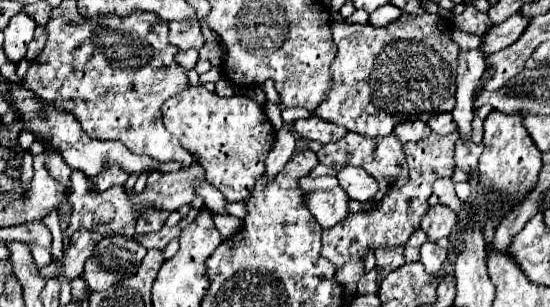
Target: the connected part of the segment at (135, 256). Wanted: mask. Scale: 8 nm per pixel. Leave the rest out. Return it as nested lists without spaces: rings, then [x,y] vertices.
[[[102,238],[86,260],[82,278],[88,282],[90,290],[106,290],[120,278],[136,274],[146,252],[148,250],[136,240],[132,242],[132,238]]]

